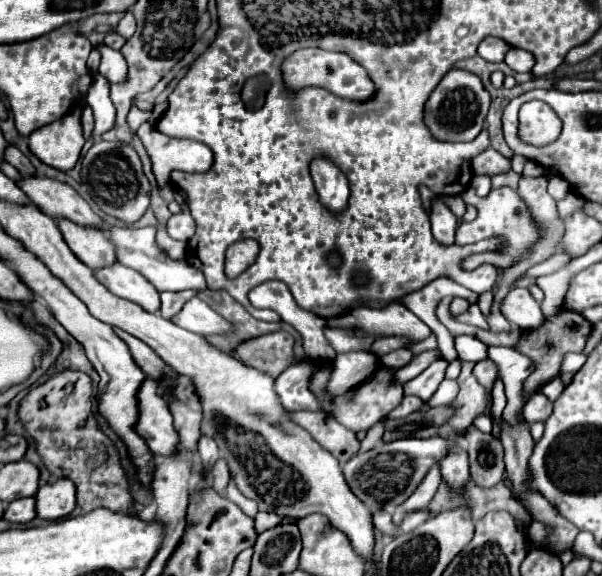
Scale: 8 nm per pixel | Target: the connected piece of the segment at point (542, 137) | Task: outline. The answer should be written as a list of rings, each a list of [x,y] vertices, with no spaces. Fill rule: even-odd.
[[[529,101],[520,110],[522,140],[544,146],[556,140],[562,130],[562,121],[549,105],[542,101]]]

